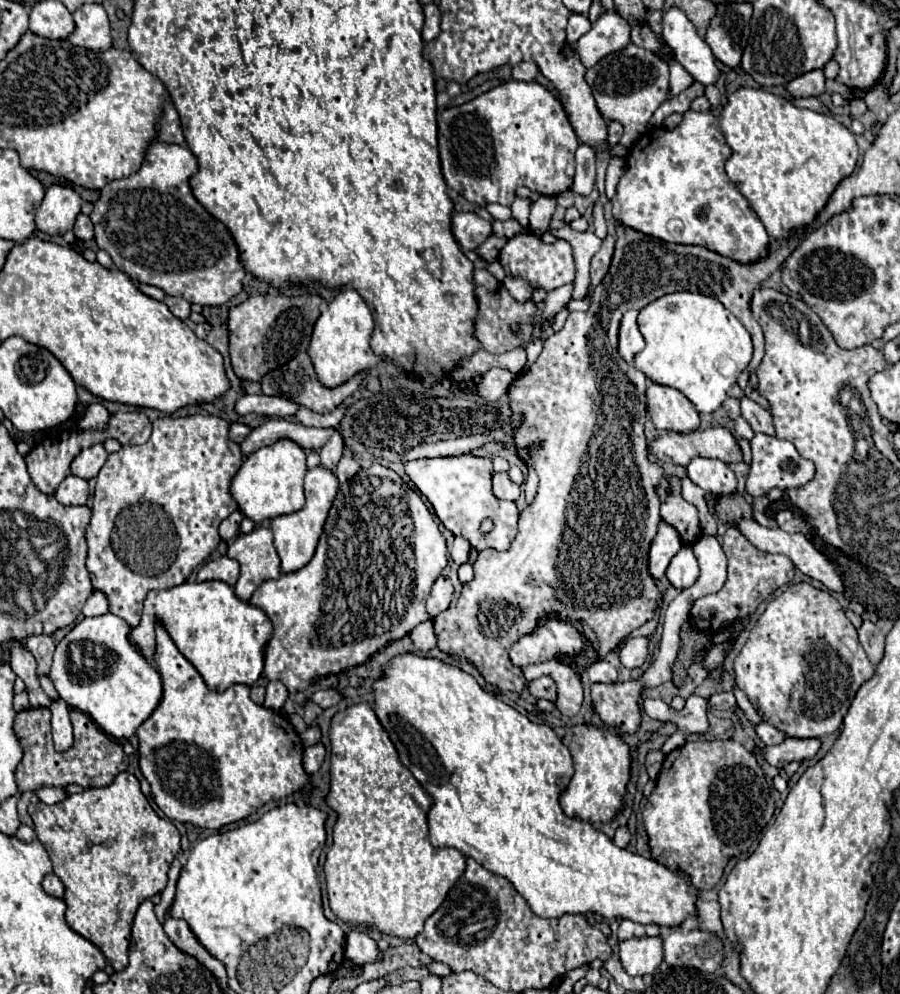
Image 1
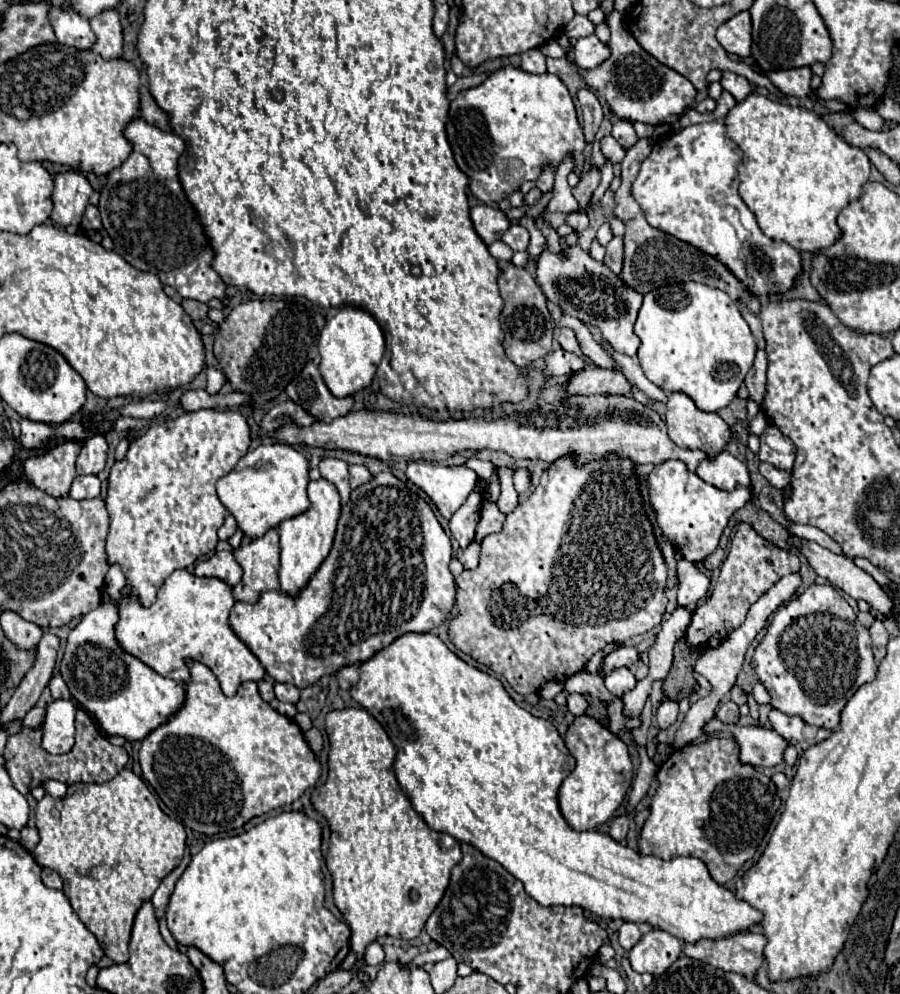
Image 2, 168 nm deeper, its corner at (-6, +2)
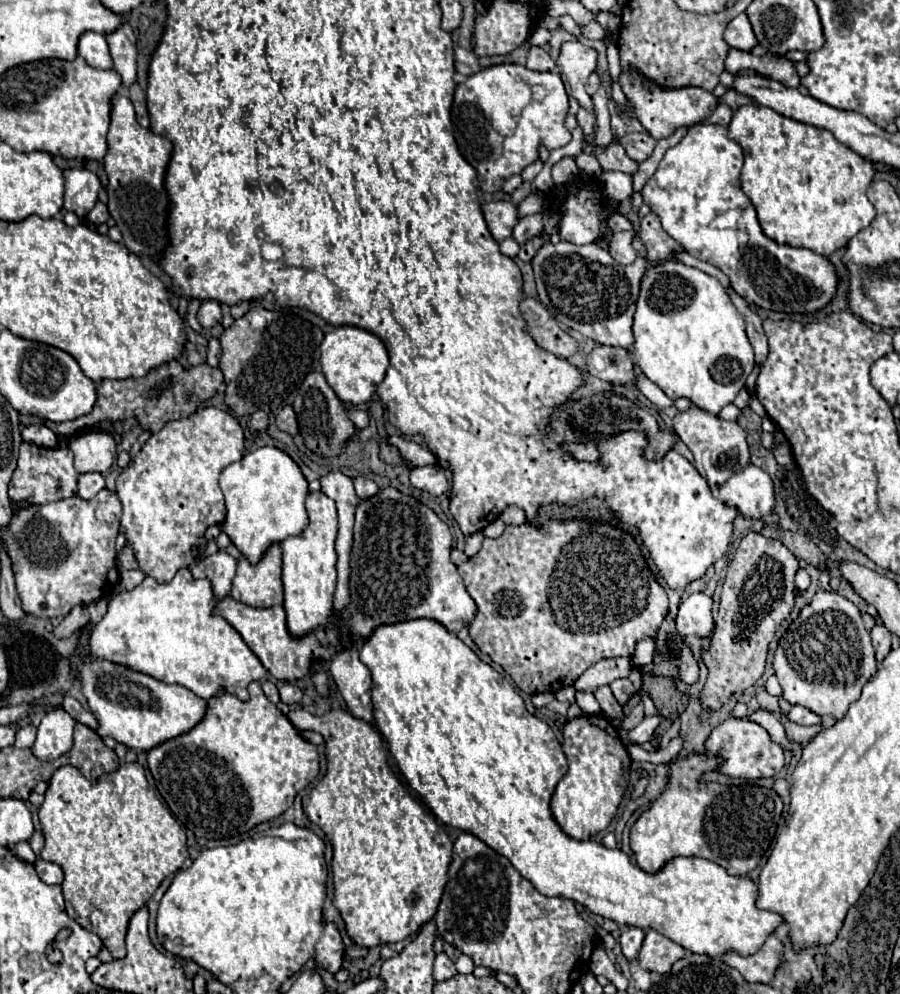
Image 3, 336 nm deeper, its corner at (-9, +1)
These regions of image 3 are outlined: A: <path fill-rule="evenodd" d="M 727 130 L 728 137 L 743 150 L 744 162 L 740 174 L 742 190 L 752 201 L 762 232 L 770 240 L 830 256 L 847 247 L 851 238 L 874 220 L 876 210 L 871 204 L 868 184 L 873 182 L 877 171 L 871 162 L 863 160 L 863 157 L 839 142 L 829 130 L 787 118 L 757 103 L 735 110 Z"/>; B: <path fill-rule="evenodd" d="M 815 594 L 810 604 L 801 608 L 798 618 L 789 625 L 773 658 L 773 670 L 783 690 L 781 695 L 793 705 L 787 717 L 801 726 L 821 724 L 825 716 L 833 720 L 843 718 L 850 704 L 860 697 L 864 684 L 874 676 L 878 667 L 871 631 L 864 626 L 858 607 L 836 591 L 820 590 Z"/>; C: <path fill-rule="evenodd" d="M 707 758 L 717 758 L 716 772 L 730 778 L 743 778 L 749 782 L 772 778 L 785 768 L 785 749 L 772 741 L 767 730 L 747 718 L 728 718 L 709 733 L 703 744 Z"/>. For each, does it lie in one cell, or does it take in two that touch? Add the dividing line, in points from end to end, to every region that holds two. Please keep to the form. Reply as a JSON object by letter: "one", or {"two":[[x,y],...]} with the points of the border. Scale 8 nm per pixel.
{"A":"one","B":{"two":[[793,705],[807,707],[822,717]]},"C":"one"}

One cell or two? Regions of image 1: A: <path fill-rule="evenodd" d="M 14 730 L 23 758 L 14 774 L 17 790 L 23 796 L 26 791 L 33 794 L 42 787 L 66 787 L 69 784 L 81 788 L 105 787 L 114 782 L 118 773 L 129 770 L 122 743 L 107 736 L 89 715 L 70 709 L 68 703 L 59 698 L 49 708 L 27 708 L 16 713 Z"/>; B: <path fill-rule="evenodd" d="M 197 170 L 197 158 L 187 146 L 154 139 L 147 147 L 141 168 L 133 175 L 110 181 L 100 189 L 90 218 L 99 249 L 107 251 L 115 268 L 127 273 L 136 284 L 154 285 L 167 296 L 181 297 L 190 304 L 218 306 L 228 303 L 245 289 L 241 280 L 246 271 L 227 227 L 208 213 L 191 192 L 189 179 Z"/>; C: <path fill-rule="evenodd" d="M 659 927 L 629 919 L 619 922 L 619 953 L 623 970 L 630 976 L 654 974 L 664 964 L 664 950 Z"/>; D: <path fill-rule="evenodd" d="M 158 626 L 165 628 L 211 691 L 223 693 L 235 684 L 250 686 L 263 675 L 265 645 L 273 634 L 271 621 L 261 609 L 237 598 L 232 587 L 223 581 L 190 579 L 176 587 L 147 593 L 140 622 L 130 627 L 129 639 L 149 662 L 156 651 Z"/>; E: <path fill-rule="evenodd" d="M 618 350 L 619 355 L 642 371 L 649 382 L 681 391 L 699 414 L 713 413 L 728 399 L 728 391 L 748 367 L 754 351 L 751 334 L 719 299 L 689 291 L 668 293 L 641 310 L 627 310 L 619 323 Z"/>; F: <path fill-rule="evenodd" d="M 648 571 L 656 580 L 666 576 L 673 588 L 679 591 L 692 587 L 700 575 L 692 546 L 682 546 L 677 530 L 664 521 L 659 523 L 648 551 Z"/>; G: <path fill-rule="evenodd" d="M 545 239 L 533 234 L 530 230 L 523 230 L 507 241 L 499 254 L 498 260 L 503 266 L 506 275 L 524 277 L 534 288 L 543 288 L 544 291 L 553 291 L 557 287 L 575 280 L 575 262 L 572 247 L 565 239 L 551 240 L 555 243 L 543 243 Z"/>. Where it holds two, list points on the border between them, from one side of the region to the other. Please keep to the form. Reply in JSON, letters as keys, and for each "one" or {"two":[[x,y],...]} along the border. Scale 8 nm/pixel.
{"A":{"two":[[49,708],[52,745],[59,752],[66,751],[73,741],[69,718],[71,709]]},"B":"one","C":{"two":[[657,936],[632,936],[620,942]]},"D":"one","E":{"two":[[638,310],[636,326],[643,338],[644,345],[633,357],[633,364]]},"F":{"two":[[681,545],[680,549],[668,562],[665,575]]},"G":"one"}

